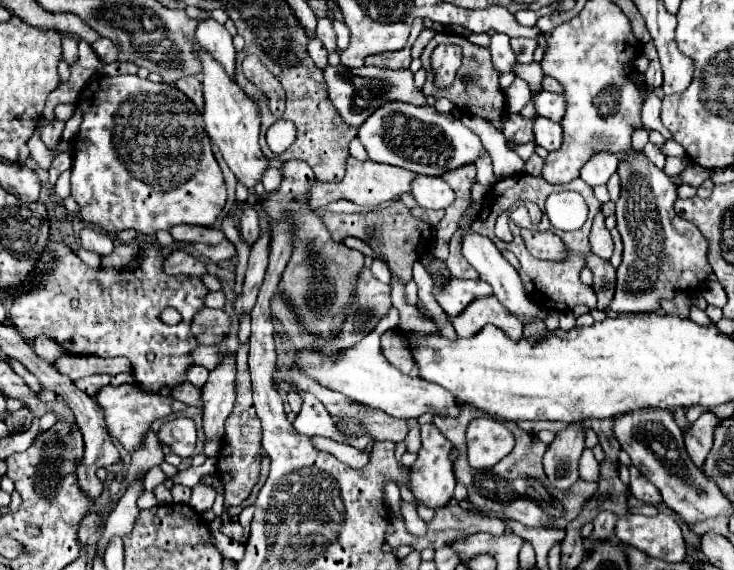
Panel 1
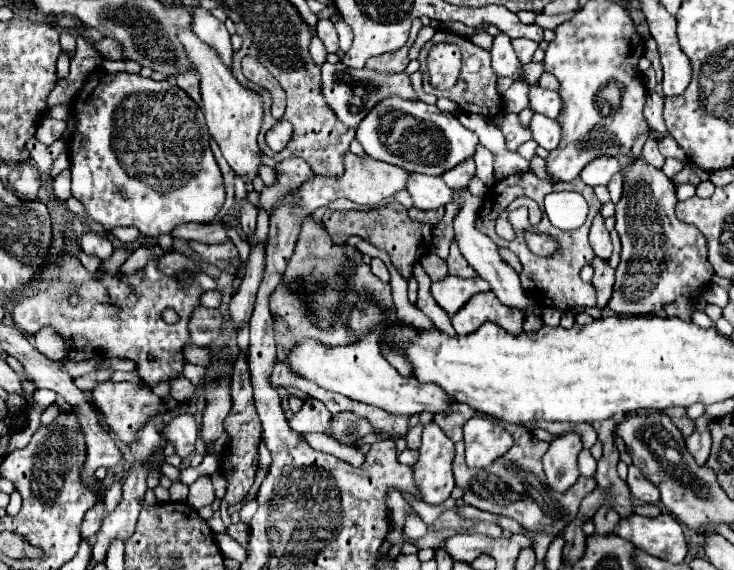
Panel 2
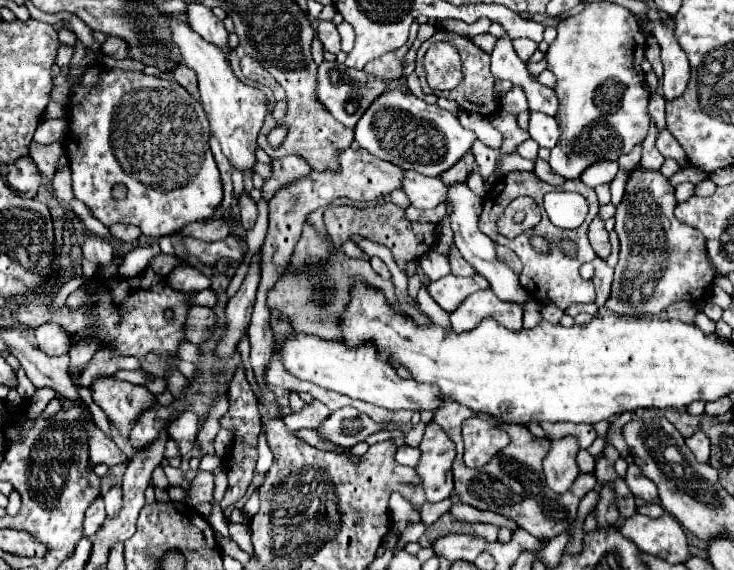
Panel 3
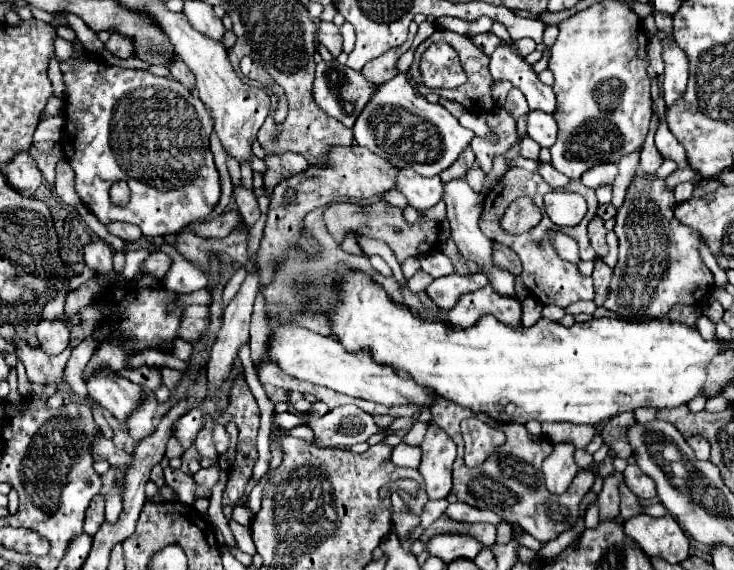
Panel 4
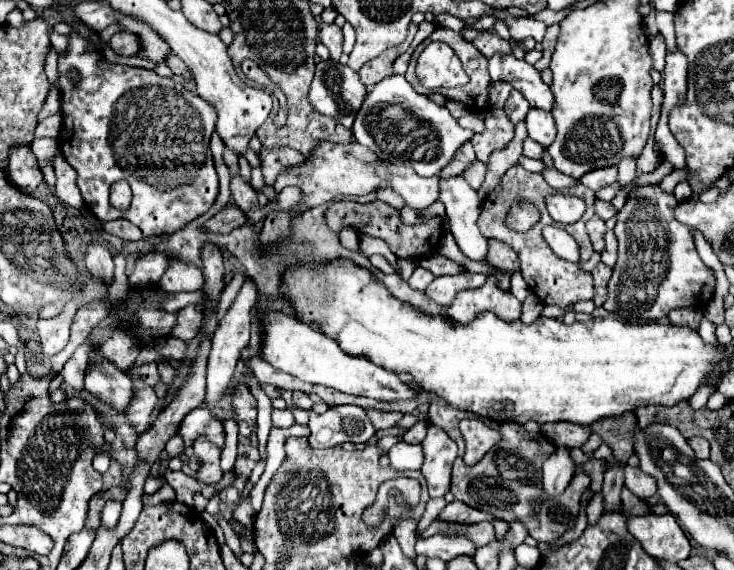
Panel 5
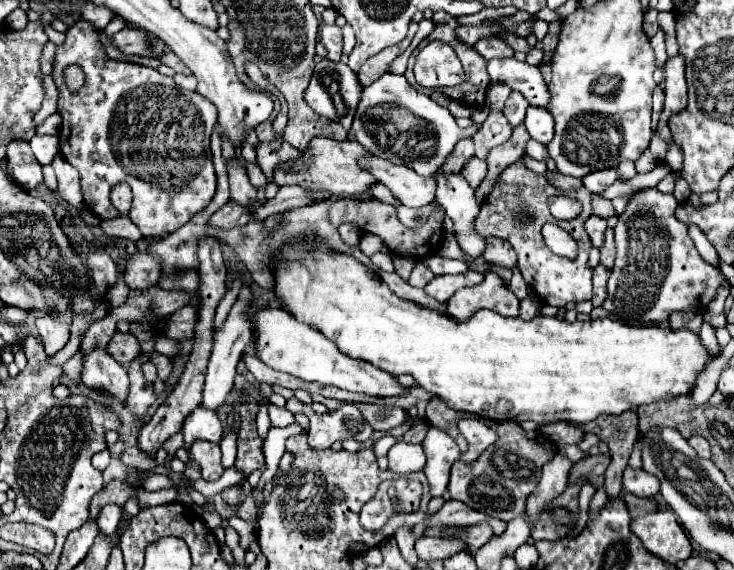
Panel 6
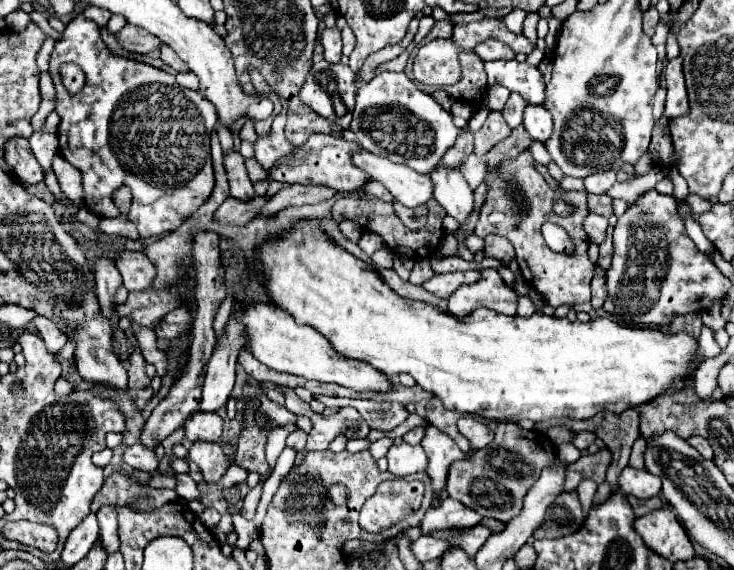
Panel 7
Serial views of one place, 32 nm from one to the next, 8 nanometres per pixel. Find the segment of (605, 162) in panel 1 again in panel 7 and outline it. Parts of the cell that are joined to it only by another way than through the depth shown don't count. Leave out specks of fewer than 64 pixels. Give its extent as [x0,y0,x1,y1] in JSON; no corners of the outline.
[584,170,616,194]

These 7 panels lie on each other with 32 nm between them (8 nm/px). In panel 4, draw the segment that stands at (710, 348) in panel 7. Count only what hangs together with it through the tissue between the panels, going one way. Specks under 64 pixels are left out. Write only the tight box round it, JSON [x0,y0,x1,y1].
[696,314,716,340]

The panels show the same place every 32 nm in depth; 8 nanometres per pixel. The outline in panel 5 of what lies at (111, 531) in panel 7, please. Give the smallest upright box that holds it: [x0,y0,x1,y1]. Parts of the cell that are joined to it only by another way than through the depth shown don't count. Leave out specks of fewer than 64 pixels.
[102,500,122,528]

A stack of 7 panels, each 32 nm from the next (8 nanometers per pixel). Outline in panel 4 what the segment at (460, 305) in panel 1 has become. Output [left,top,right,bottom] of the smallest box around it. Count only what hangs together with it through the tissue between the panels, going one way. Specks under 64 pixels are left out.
[426,274,488,310]

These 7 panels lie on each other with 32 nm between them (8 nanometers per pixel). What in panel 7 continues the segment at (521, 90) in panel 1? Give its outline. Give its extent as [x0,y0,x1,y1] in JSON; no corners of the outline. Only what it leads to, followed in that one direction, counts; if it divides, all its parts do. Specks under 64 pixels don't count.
[502,92,526,128]

